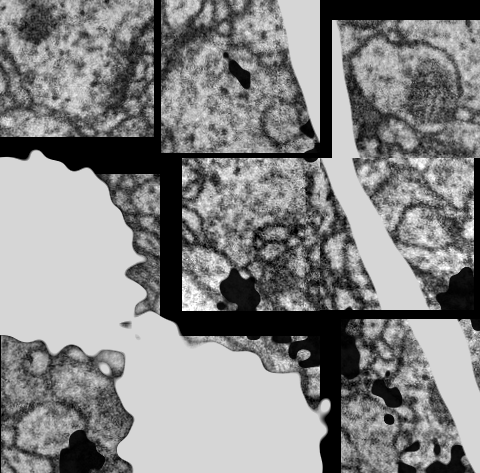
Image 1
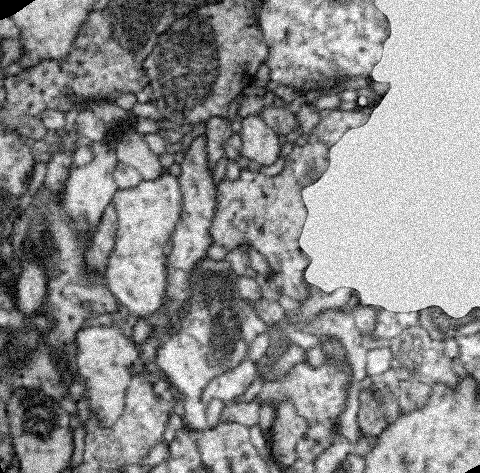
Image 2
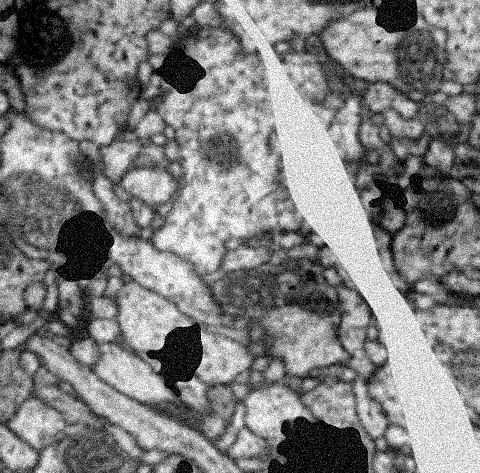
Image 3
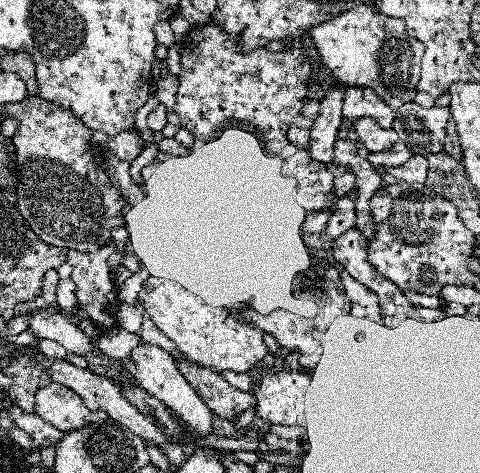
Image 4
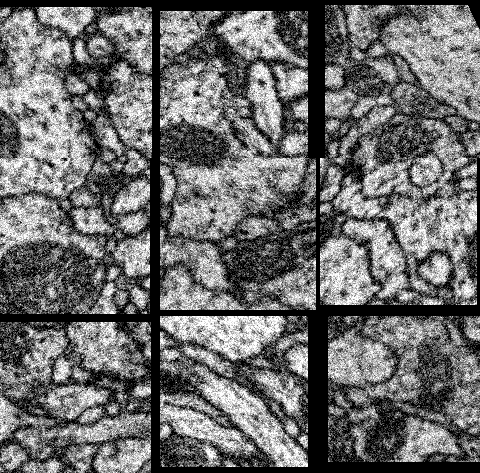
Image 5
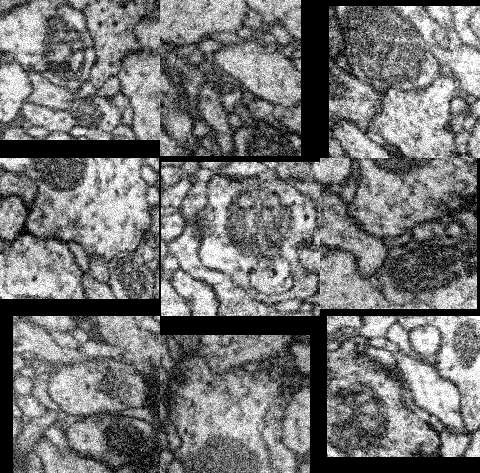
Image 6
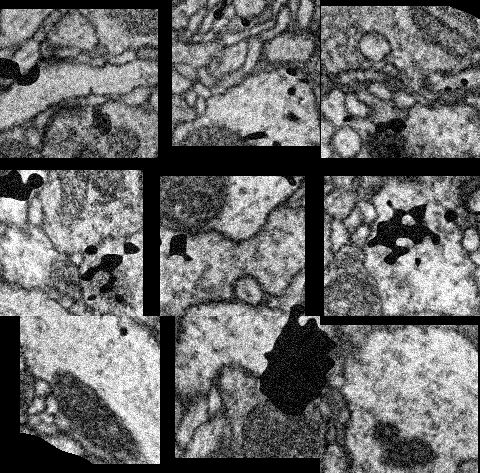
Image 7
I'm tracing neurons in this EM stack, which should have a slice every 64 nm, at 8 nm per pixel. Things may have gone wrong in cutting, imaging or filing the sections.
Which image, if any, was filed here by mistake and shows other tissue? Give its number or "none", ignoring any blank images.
7

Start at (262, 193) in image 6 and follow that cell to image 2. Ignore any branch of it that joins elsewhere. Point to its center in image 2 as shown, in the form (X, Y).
(308, 389)

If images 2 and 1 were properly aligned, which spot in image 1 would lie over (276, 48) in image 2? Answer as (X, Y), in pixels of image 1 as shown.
(70, 104)

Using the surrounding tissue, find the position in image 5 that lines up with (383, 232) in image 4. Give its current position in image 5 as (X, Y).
(373, 163)

